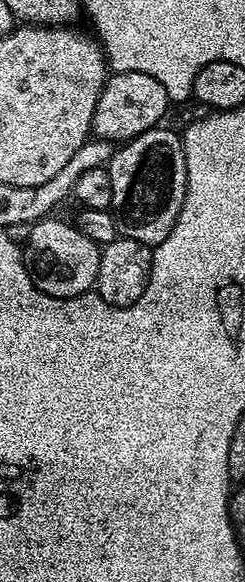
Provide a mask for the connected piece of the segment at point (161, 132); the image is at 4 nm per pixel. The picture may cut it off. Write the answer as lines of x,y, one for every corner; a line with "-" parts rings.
157,126
138,134
132,140
121,143
112,153
106,167
112,183
111,213
116,218
116,230
121,237
133,239
149,246
155,246
170,234
174,222
178,218
178,210
182,210
182,202
186,194
186,158
184,157
184,141
165,126

